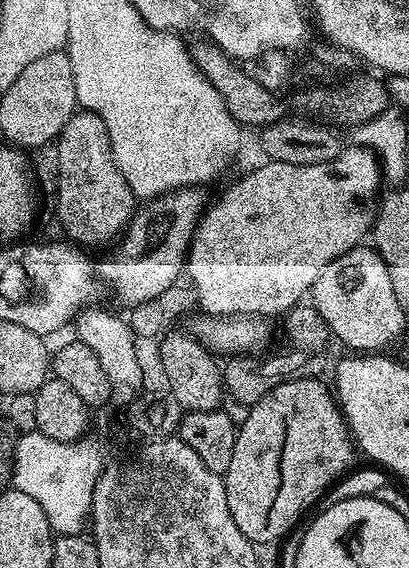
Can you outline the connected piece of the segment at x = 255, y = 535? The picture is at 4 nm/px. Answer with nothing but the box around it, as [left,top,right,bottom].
[223,377,355,544]

